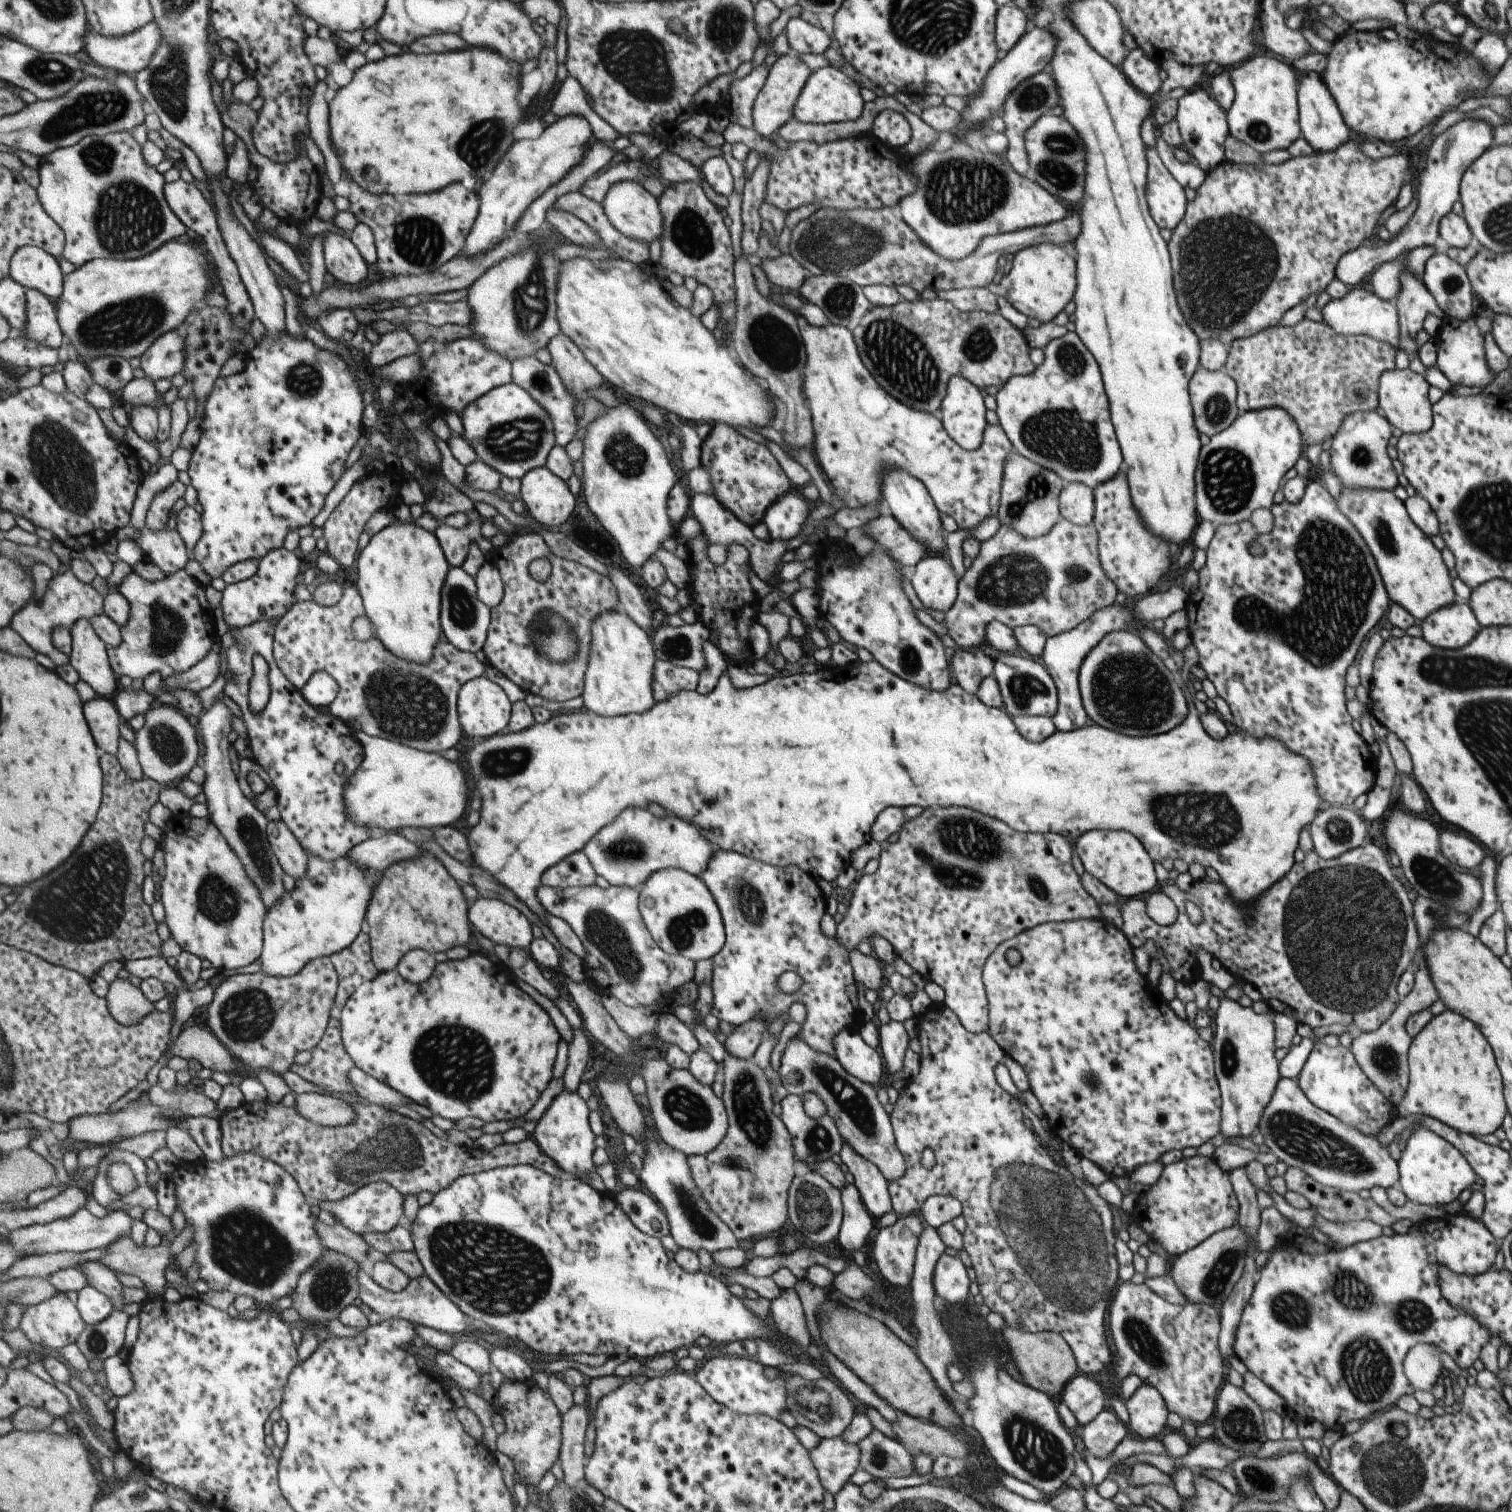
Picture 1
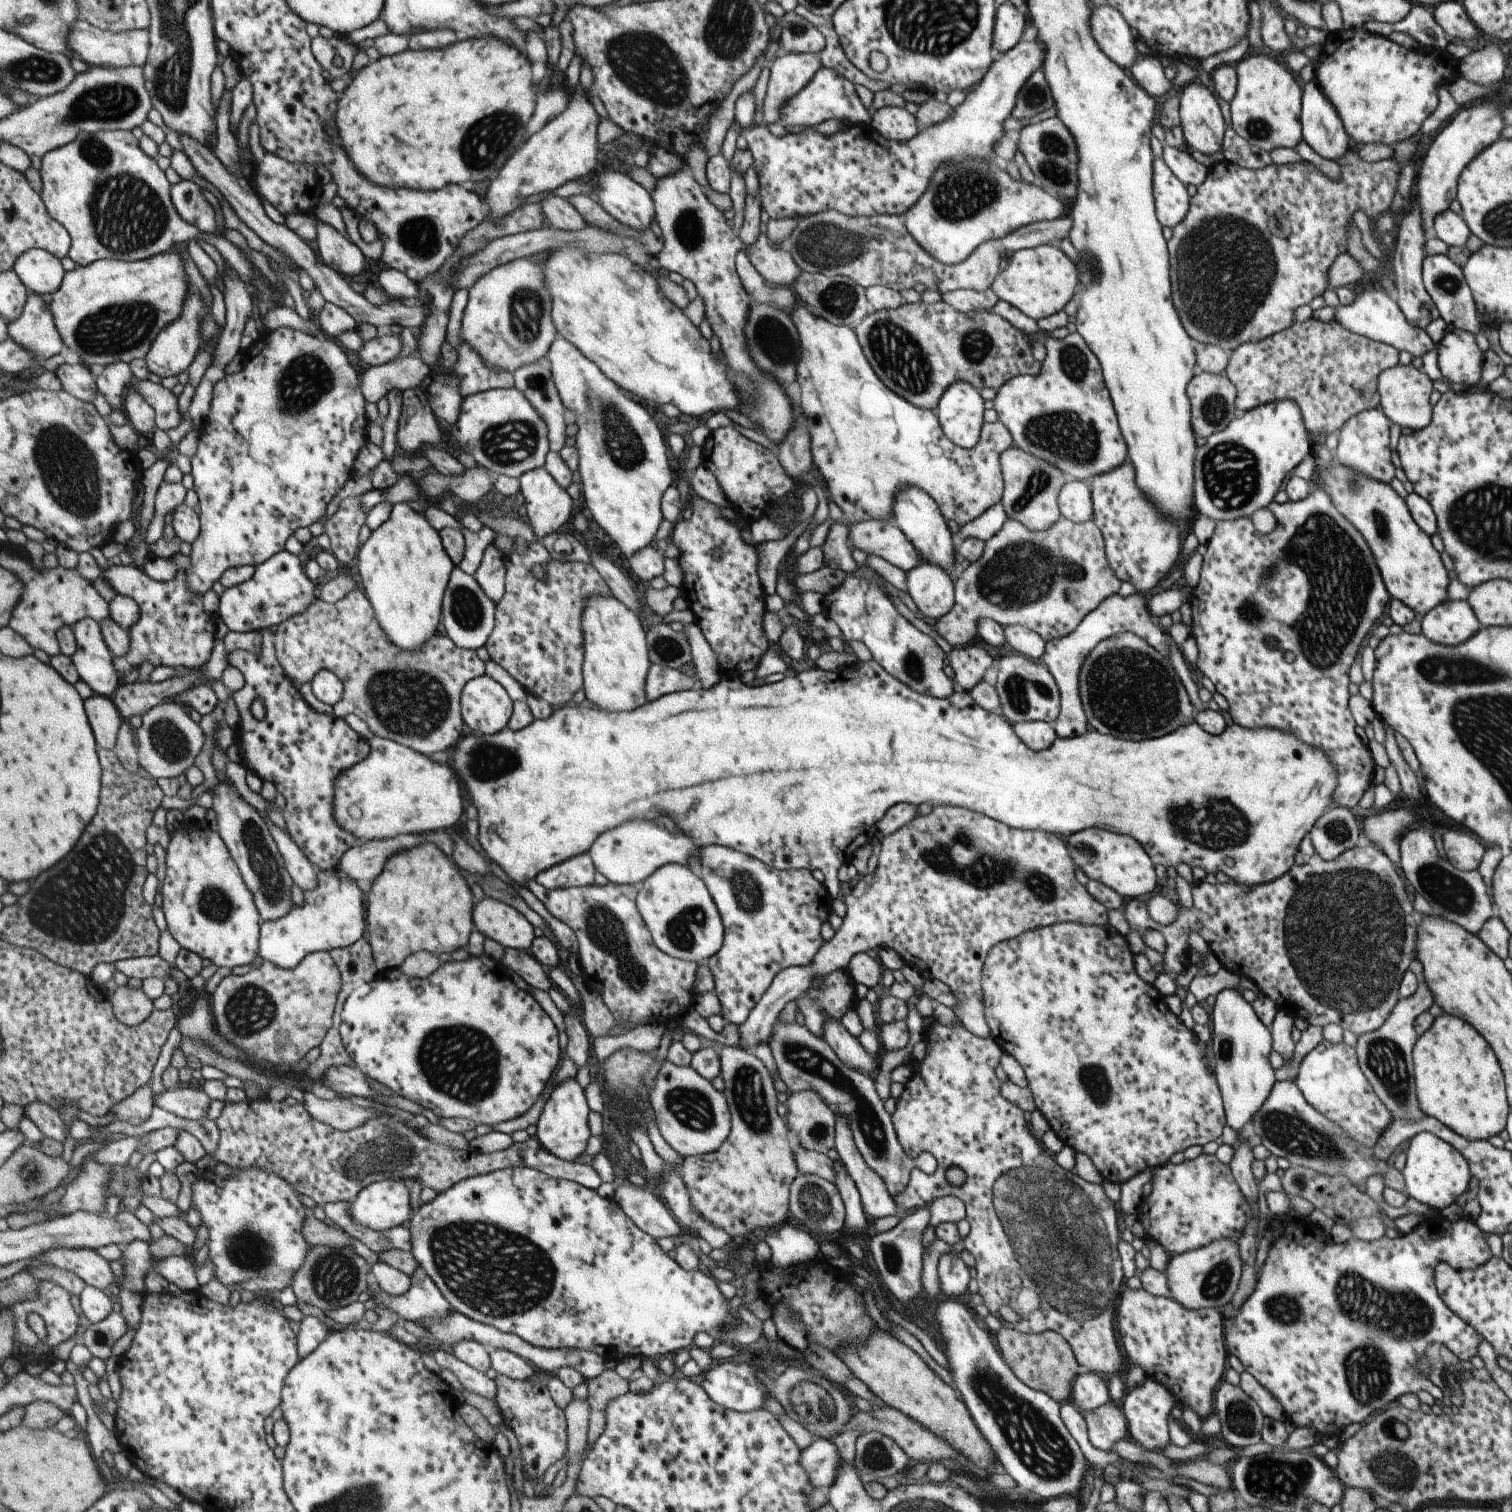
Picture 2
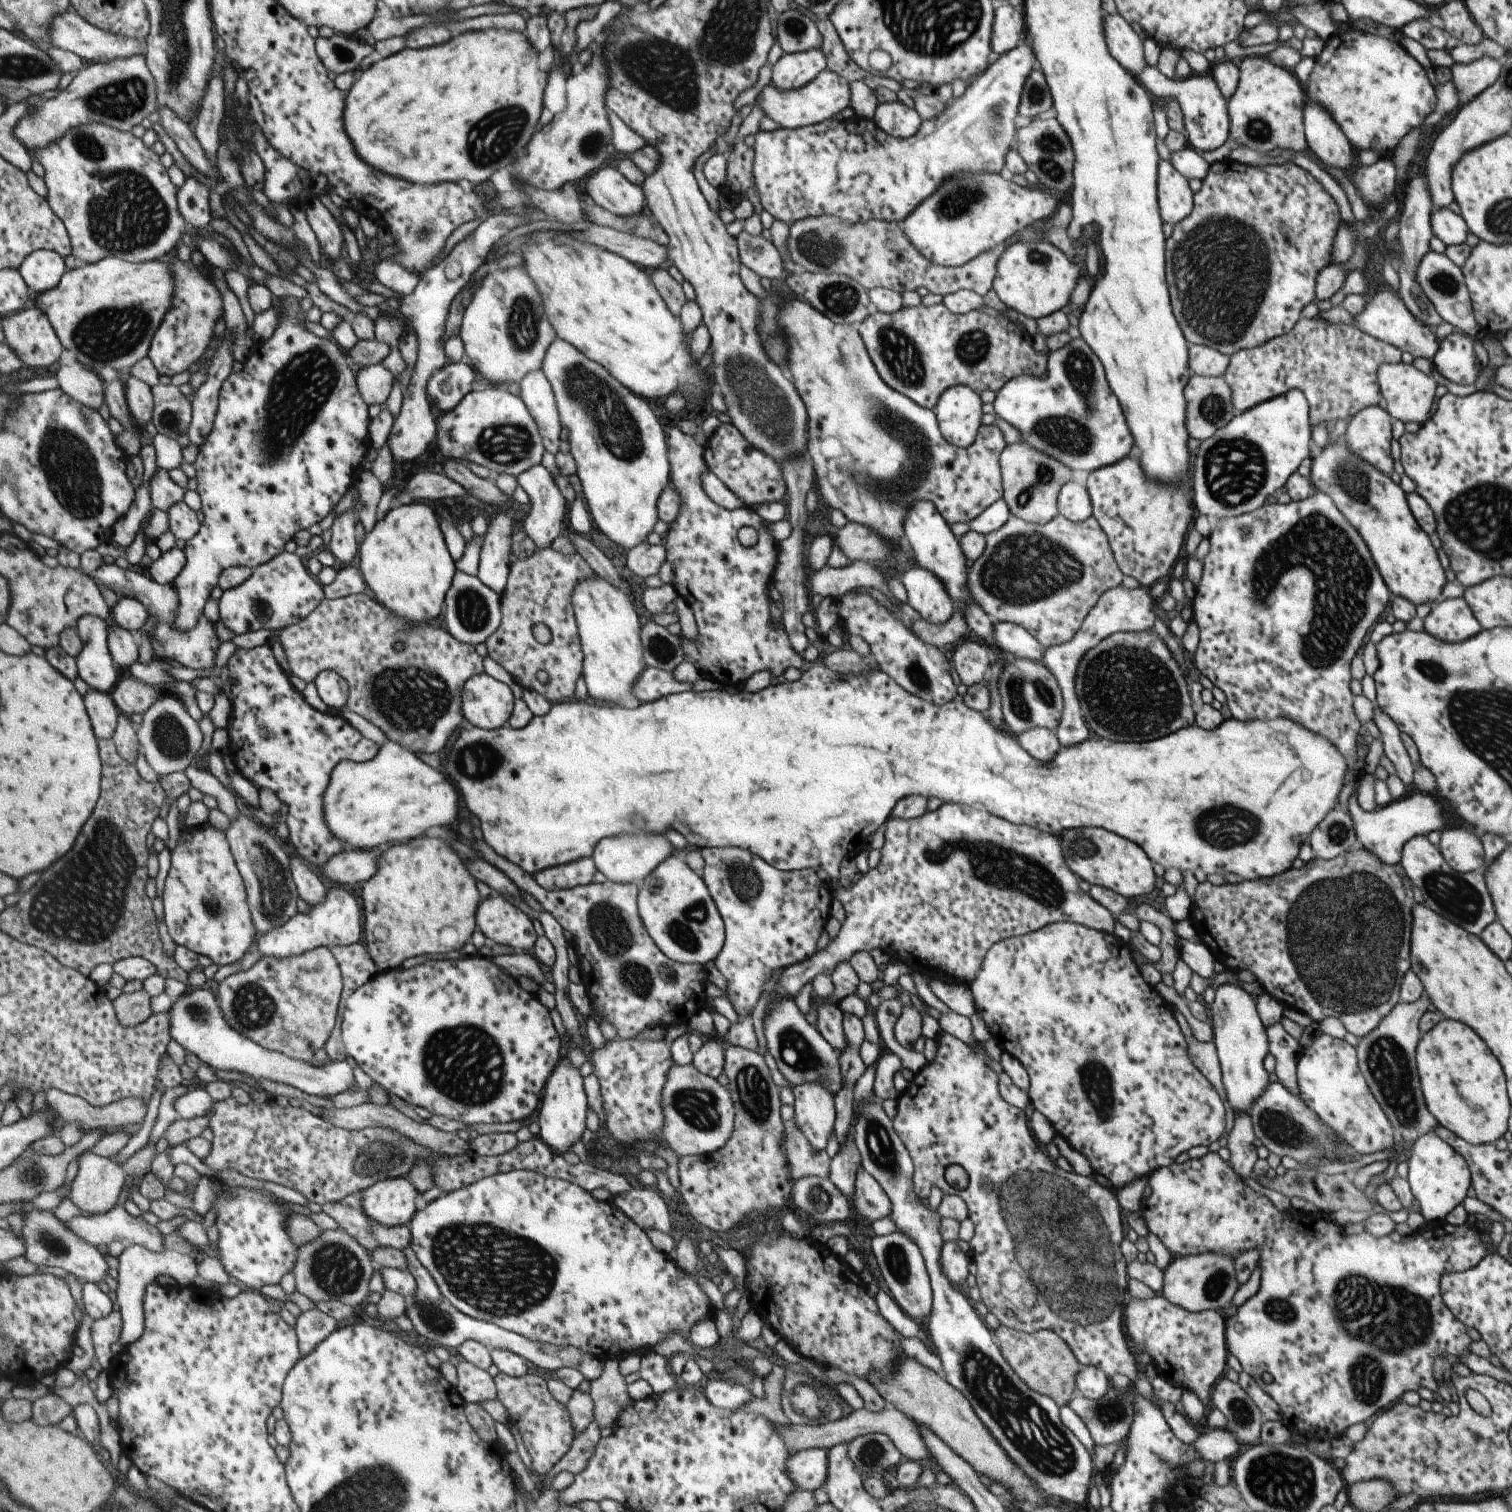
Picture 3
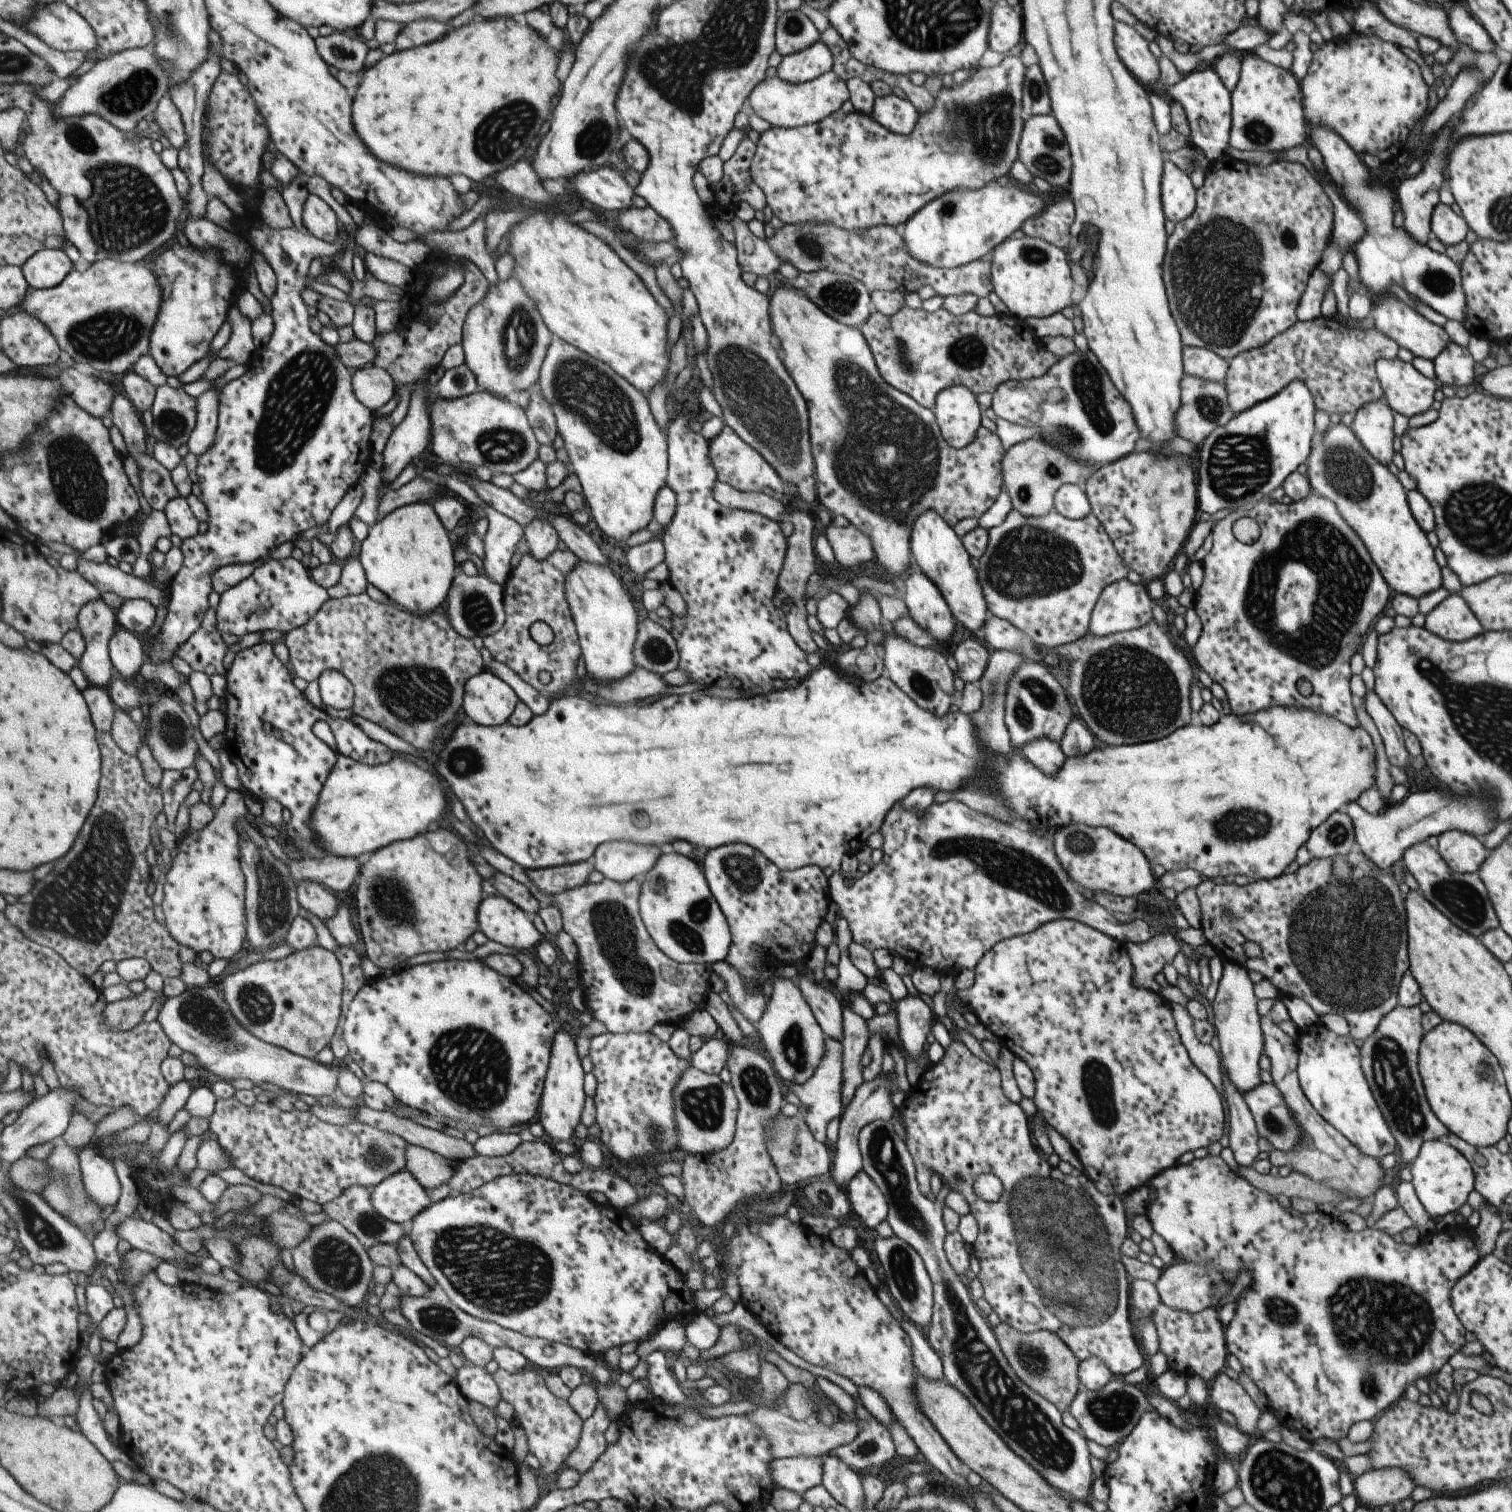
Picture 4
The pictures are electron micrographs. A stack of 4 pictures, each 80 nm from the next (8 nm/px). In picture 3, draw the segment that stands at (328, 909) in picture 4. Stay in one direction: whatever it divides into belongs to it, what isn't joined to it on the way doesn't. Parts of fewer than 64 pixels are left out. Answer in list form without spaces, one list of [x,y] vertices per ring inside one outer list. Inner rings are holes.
[[[292,858],[290,863],[300,898],[311,907],[323,904],[328,899],[325,882],[311,868],[307,868],[303,860]]]

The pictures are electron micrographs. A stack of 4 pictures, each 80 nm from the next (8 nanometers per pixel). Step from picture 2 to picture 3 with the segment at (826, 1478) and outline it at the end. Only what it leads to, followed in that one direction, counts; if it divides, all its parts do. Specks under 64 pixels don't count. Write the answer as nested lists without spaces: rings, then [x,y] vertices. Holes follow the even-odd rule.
[[[809,1449],[789,1454],[784,1464],[787,1478],[800,1490],[822,1488],[826,1478],[827,1453],[823,1449]]]

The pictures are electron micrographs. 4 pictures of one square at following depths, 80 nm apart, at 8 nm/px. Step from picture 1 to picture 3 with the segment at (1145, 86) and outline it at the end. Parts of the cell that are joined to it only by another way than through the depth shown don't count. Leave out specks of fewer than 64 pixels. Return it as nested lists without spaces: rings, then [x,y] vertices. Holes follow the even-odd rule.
[[[1150,62],[1149,66],[1146,66],[1138,74],[1136,80],[1152,96],[1174,98],[1177,101],[1184,122],[1183,135],[1186,138],[1187,146],[1191,149],[1201,150],[1201,152],[1215,150],[1227,140],[1229,123],[1226,100],[1211,75],[1194,73],[1180,79],[1169,79],[1163,76]]]

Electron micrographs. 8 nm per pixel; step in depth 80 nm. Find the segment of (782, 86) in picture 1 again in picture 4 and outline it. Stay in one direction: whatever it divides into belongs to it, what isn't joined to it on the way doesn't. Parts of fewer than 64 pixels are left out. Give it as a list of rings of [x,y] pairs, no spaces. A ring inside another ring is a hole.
[[[819,38],[810,47],[783,55],[776,66],[776,75],[785,82],[799,84],[816,79],[820,74],[831,71],[831,67],[830,48]]]

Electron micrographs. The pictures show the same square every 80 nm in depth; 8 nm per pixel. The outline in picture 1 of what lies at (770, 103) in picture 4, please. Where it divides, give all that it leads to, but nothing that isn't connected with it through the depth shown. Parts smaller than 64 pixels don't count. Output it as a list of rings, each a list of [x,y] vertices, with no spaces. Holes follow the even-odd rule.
[[[827,65],[811,71],[794,102],[792,117],[800,123],[807,124],[854,121],[859,118],[863,106],[864,100],[860,95],[859,84],[845,76],[839,69]]]

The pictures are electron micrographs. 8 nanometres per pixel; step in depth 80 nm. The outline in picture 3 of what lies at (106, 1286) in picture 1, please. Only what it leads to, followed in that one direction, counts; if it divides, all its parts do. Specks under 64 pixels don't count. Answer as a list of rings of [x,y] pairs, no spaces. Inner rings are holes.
[[[34,1208],[19,1214],[24,1219],[22,1236],[26,1242],[25,1255],[35,1265],[62,1268],[69,1275],[74,1274],[91,1283],[100,1282],[105,1278],[105,1274],[112,1273],[97,1247],[91,1244],[91,1241],[80,1237],[66,1222],[59,1220],[53,1210]]]

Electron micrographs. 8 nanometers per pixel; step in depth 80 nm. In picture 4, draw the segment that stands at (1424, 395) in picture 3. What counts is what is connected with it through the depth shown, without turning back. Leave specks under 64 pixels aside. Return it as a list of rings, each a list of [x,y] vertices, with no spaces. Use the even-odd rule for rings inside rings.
[[[1378,358],[1375,374],[1382,390],[1382,399],[1393,413],[1408,418],[1436,406],[1439,384],[1419,374],[1411,363]]]

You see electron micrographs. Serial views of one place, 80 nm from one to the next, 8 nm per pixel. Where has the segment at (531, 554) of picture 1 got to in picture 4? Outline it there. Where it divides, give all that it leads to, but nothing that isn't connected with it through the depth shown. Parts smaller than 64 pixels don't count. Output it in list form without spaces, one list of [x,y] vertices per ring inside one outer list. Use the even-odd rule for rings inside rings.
[[[568,549],[564,551],[555,550],[545,560],[537,560],[531,554],[525,554],[519,561],[518,566],[513,570],[509,580],[504,587],[505,606],[507,622],[506,625],[494,635],[485,636],[483,638],[483,646],[490,650],[490,658],[508,664],[515,672],[532,684],[541,694],[546,697],[547,694],[553,694],[557,690],[561,690],[567,682],[575,678],[576,660],[579,658],[579,640],[577,629],[574,627],[573,618],[570,616],[569,605],[566,603],[565,597],[565,580],[570,570],[578,563],[578,557]],[[536,622],[544,622],[553,630],[553,642],[541,646],[537,644],[531,636],[531,626]],[[546,670],[550,673],[551,680],[547,684],[539,683],[539,671]]]

